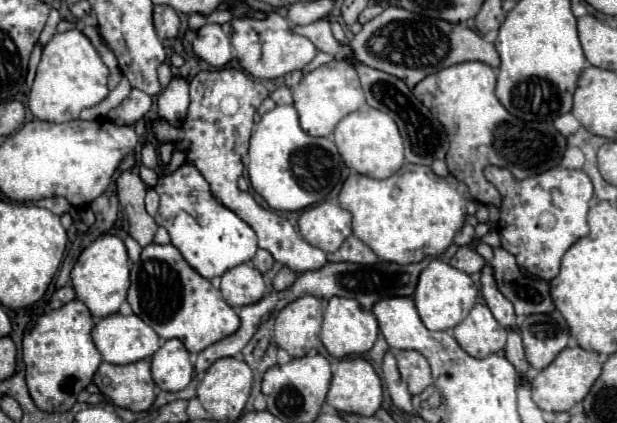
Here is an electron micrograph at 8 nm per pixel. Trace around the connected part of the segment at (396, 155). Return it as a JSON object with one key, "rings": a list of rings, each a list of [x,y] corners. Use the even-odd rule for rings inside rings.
{"rings":[[[372,107],[346,115],[334,129],[334,143],[346,167],[372,179],[388,179],[404,165],[404,145],[396,123]]]}

